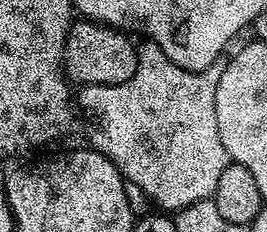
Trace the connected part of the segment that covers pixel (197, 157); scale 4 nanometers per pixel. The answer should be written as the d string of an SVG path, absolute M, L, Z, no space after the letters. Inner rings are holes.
M149 41L137 44L136 73L120 85L86 85L81 88L80 103L92 114L98 115L98 128L94 131L93 146L116 165L122 178L131 188L139 187L148 198L154 199L155 208L166 213L183 211L188 205L196 205L205 199L213 200L220 173L232 162L230 154L220 141L220 125L216 125L216 85L220 85L227 56L216 57L212 65L203 71L189 71L176 65L160 49Z

